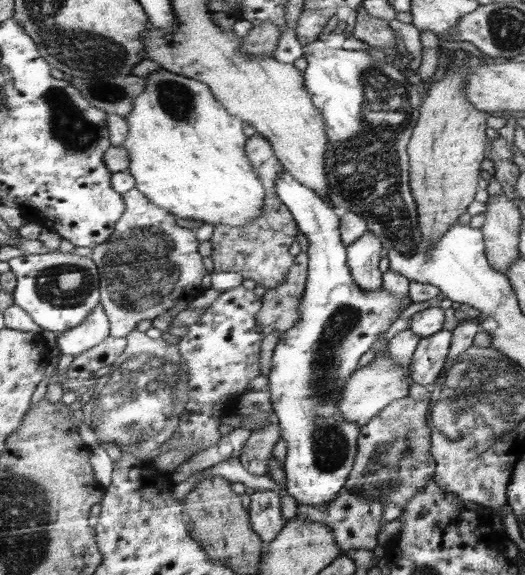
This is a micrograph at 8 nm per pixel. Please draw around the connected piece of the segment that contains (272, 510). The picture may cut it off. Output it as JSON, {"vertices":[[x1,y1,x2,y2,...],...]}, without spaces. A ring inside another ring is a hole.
{"vertices":[[254,490,250,497,252,525,264,544,268,544,276,540,287,524,282,516,280,495,273,491]]}

